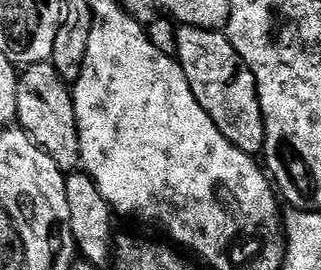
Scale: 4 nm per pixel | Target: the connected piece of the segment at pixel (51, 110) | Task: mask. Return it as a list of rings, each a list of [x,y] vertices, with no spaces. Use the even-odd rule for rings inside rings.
[[[52,63],[29,64],[19,73],[16,120],[25,134],[42,151],[50,154],[50,158],[54,158],[54,166],[58,166],[66,174],[81,167],[80,131],[72,101],[72,88],[69,81],[60,77]]]

